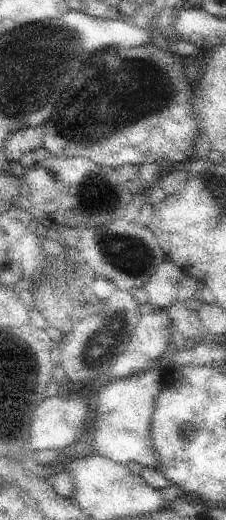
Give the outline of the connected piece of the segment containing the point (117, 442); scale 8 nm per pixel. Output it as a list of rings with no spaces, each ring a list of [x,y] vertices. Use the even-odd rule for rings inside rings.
[[[152,366],[142,374],[132,374],[130,378],[108,382],[96,396],[94,422],[88,430],[88,442],[96,456],[114,460],[116,464],[138,462],[142,468],[158,466],[158,456],[150,440],[150,422],[154,414],[154,402],[158,398],[162,384],[162,370]]]

